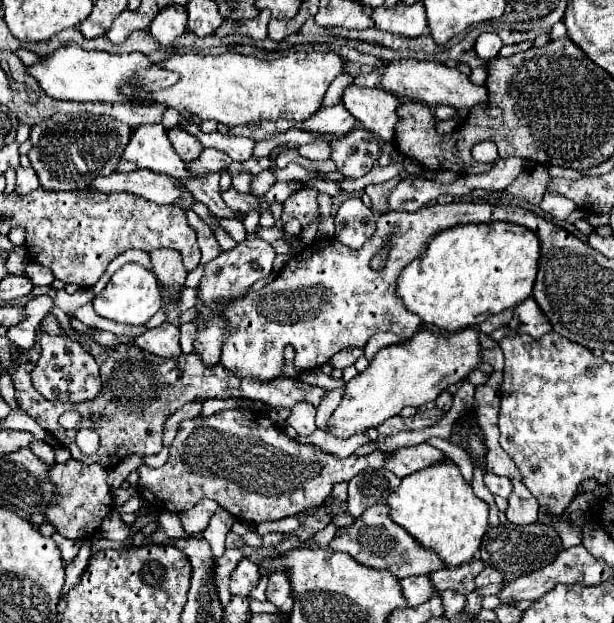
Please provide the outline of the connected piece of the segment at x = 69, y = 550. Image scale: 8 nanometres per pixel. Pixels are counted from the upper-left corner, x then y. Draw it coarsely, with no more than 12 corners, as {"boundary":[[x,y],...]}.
{"boundary":[[53,534],[63,562],[67,564],[77,552],[81,542]]}

